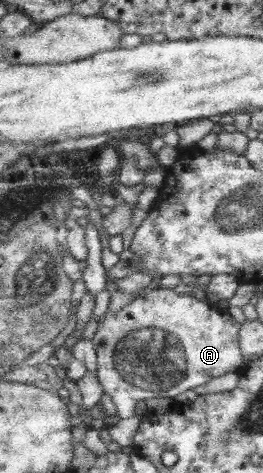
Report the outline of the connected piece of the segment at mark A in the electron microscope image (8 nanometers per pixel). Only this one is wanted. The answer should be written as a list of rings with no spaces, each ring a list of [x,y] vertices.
[[[159,286],[149,288],[145,294],[136,296],[132,302],[118,312],[108,310],[101,319],[92,339],[97,352],[98,378],[104,386],[105,394],[117,407],[117,415],[122,419],[136,416],[136,402],[162,397],[162,392],[144,390],[144,388],[138,388],[138,386],[126,382],[120,375],[120,371],[116,370],[115,363],[115,350],[118,342],[124,336],[128,336],[132,330],[152,328],[152,326],[174,332],[186,348],[188,372],[186,372],[186,378],[170,390],[170,396],[175,397],[176,394],[182,394],[186,390],[194,390],[196,386],[202,386],[202,384],[210,382],[212,378],[218,378],[226,372],[239,372],[246,364],[239,341],[242,326],[225,309],[220,309],[208,301],[202,302],[196,296],[188,295],[188,293],[180,293]]]

